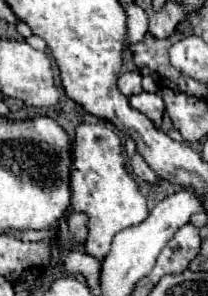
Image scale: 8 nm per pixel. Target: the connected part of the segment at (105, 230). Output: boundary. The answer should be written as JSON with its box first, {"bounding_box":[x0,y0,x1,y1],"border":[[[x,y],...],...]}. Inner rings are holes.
{"bounding_box":[70,120,148,260],"border":[[[104,120],[98,124],[80,124],[76,128],[70,188],[72,208],[78,212],[86,212],[90,216],[86,252],[100,260],[108,254],[112,238],[120,230],[136,226],[148,216],[146,198],[138,192],[138,184],[126,172],[122,142],[116,136],[112,124]]]}

